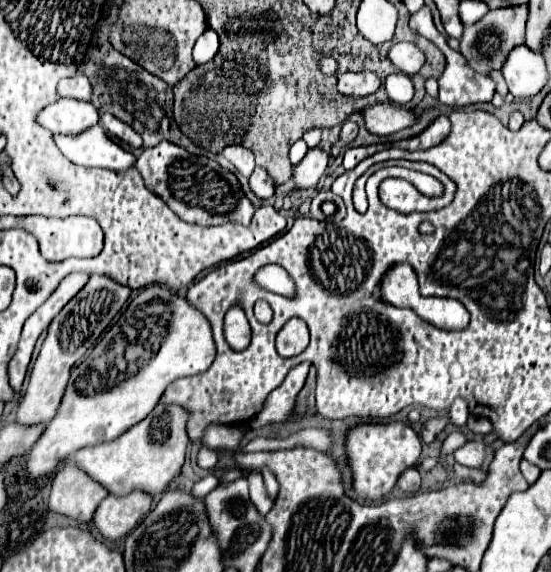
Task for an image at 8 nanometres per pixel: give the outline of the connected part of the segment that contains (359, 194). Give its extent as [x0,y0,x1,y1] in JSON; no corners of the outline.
[353,175,369,213]

